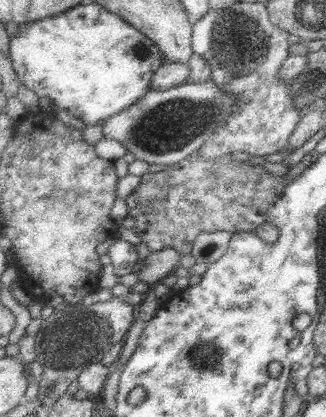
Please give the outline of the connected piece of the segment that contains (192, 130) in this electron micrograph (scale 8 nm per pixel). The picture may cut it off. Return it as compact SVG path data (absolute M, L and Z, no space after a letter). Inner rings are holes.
M215 81L188 84L168 90L151 90L130 109L102 124L106 139L114 139L132 155L148 164L174 165L202 148L228 119L241 110L241 100L225 92Z

